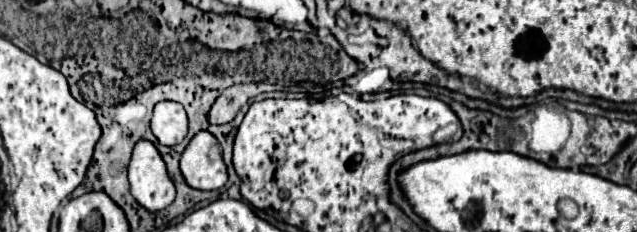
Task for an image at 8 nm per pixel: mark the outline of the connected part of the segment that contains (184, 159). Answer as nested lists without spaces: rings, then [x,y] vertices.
[[[201,130],[191,138],[181,156],[181,174],[197,190],[219,190],[225,186],[227,170],[221,158],[221,144],[211,132]]]

